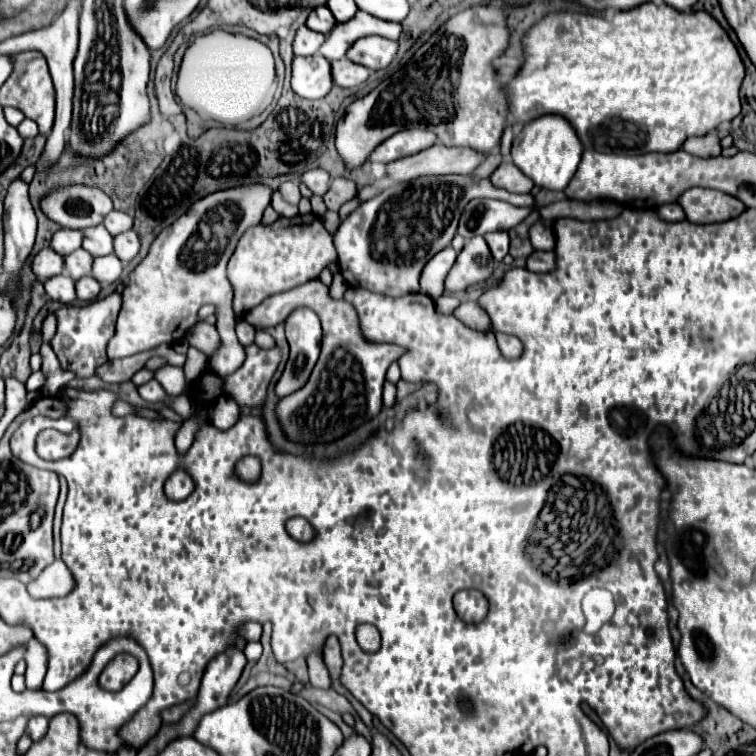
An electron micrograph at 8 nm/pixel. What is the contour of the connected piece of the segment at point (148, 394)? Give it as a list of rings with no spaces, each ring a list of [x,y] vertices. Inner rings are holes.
[[[150,380],[140,386],[140,396],[146,402],[164,402],[164,388],[160,386],[160,382]]]

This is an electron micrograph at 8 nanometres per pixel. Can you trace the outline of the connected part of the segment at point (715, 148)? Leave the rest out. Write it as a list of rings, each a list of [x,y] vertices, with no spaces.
[[[710,132],[706,136],[700,136],[700,138],[690,138],[684,142],[682,150],[694,154],[694,156],[702,156],[702,158],[710,158],[710,156],[718,156],[722,152],[722,146],[720,146],[720,138],[716,132]]]

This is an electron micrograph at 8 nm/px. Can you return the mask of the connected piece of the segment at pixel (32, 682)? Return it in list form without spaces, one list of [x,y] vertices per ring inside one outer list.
[[[30,638],[26,652],[24,652],[24,660],[28,664],[26,668],[26,688],[28,690],[38,690],[42,688],[46,670],[48,670],[48,652],[44,648],[44,644],[36,638]]]

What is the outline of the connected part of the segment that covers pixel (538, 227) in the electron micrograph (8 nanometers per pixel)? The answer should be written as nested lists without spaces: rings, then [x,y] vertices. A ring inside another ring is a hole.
[[[542,220],[534,222],[528,230],[530,234],[530,242],[534,246],[534,250],[552,250],[556,246],[556,236],[552,232],[552,228],[546,228]]]

